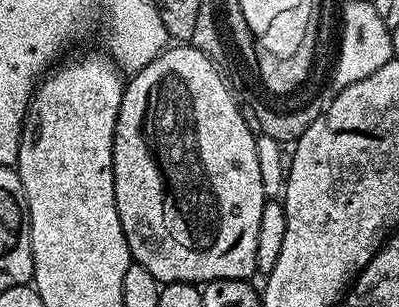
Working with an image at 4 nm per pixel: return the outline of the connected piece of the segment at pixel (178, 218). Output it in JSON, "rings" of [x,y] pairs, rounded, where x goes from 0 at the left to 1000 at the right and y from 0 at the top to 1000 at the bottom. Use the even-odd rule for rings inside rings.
{"rings":[[[446,140],[419,153],[371,218],[333,241],[313,267],[306,332],[291,388],[286,430],[286,632],[291,687],[301,700],[301,739],[311,739],[311,779],[321,779],[328,840],[356,863],[406,928],[421,922],[471,922],[499,935],[519,915],[614,915],[649,886],[644,870],[644,792],[652,779],[652,713],[672,651],[662,596],[652,596],[652,528],[642,518],[647,446],[629,397],[617,397],[612,371],[596,358],[599,332],[571,309],[571,283],[551,257],[541,218],[501,163],[476,140]]]}

